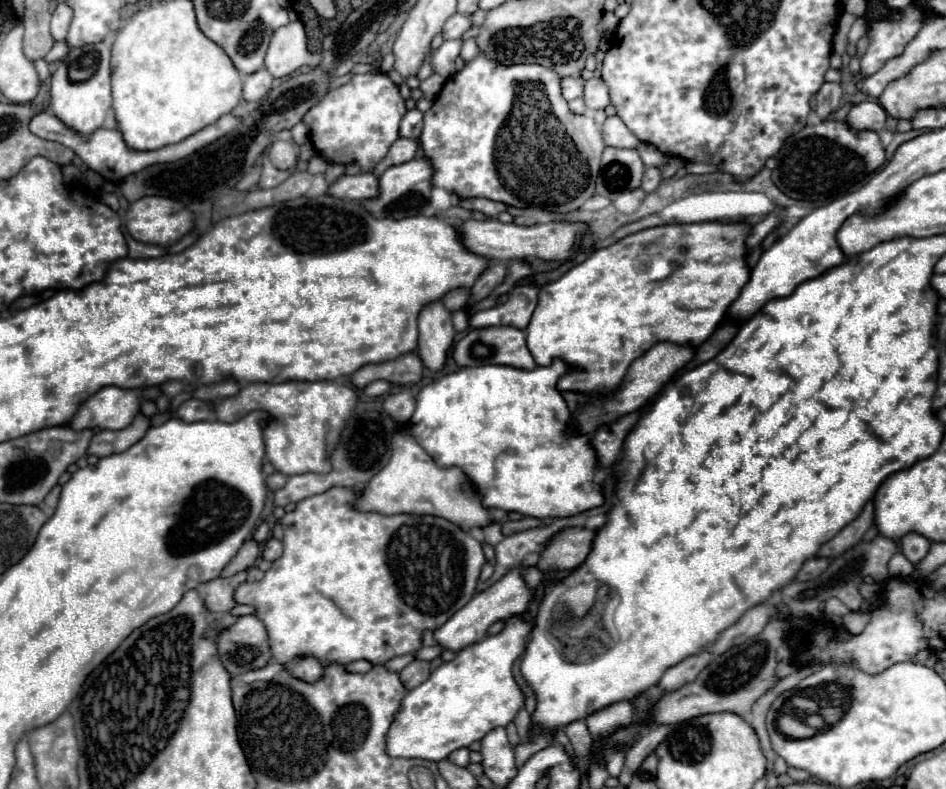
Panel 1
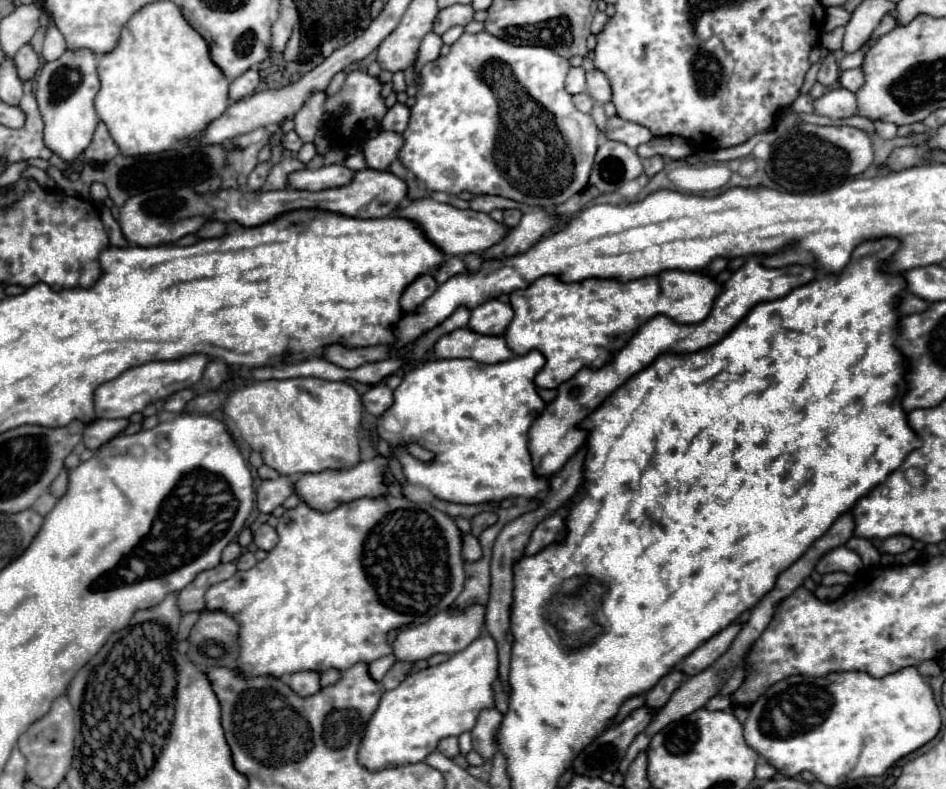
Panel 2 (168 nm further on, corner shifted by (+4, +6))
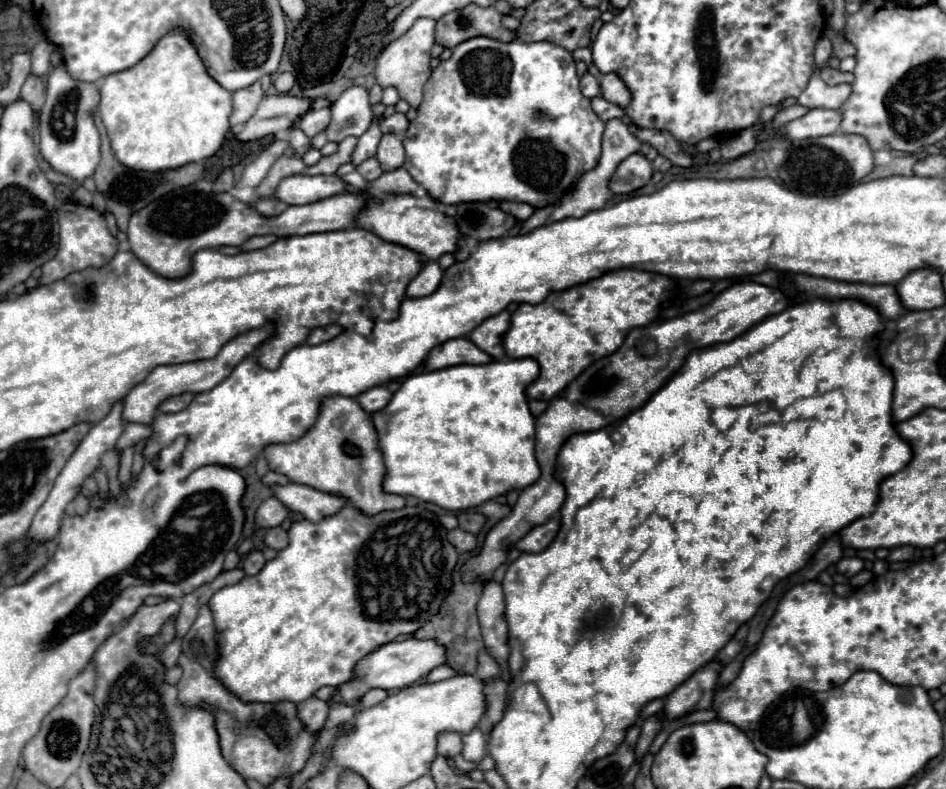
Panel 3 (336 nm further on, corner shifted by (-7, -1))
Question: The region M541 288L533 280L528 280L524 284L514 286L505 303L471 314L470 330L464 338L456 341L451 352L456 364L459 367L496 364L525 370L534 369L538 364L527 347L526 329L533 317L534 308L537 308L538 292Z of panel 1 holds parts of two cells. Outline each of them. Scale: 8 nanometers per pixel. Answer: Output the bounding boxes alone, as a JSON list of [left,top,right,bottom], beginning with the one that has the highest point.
[[470,280,541,331],[451,326,538,370]]

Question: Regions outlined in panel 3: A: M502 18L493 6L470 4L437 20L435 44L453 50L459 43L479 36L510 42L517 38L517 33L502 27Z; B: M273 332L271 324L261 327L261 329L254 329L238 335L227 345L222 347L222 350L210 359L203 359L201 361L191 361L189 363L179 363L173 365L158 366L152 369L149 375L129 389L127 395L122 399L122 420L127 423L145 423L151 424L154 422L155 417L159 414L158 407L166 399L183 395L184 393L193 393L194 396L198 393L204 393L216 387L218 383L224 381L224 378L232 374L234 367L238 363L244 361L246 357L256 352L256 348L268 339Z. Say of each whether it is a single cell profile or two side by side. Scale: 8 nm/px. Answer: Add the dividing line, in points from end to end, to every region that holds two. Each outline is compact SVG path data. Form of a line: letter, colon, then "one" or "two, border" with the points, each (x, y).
A: one
B: one

